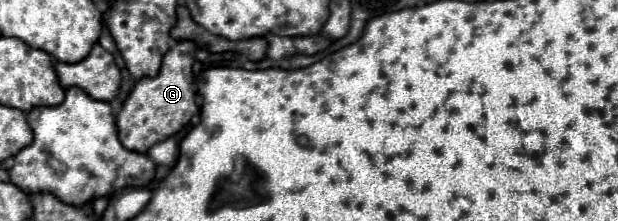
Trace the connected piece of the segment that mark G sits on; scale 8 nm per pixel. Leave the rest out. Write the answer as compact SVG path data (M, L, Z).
M178 41L166 53L160 73L156 77L142 77L140 81L136 81L132 93L128 95L116 117L120 141L122 145L126 145L126 149L146 153L154 143L164 141L166 137L178 133L198 113L194 79L192 79L194 51L196 51L196 43Z

